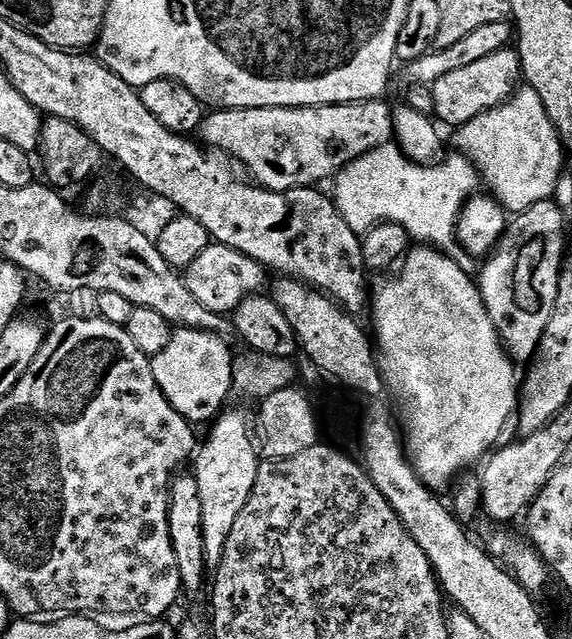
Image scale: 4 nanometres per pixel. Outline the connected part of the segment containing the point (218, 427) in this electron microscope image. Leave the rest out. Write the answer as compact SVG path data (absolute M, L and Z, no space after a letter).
M224 410L214 420L210 428L212 431L208 433L204 443L202 440L193 459L193 474L197 489L201 493L201 529L205 533L205 561L211 569L219 566L225 553L225 541L229 541L229 532L237 522L237 513L245 509L245 501L249 501L249 493L253 493L261 462L249 419L241 412L231 410Z

